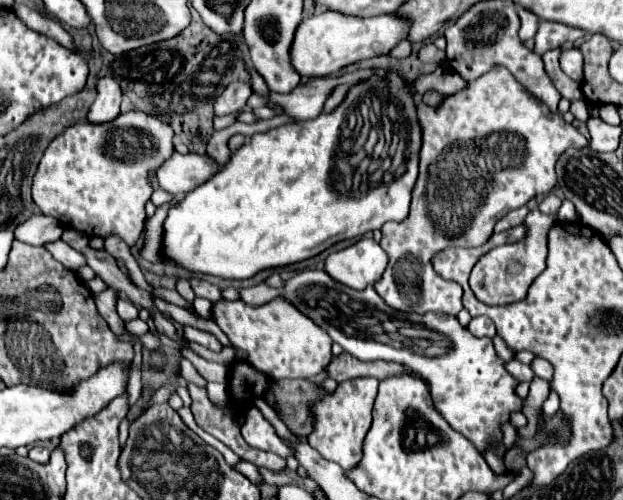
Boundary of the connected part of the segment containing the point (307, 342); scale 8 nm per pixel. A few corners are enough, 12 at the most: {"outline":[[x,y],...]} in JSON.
{"outline":[[280,296],[212,318],[270,378],[312,378],[328,334]]}

